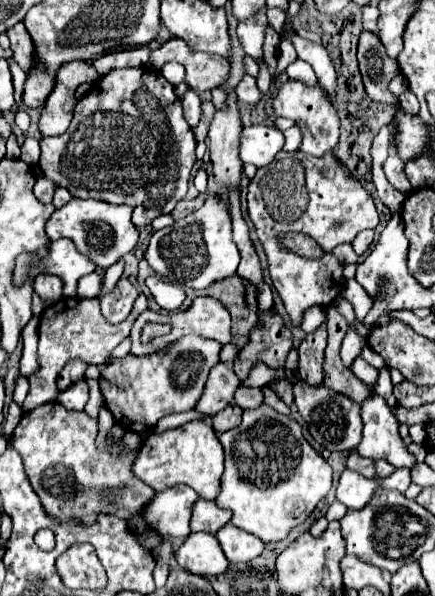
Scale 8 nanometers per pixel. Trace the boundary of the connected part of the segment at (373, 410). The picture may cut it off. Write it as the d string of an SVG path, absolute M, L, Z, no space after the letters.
M370 393L368 399L364 399L362 409L362 441L358 445L358 451L362 457L370 459L388 459L394 467L412 467L414 455L406 451L406 445L402 437L398 435L398 421L394 413L390 411L386 399L378 393Z

